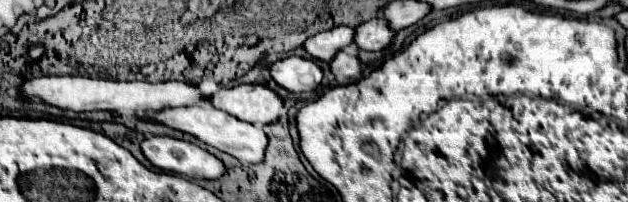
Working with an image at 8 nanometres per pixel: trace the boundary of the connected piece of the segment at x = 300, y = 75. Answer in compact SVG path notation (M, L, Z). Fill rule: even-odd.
M287 56L277 60L269 66L269 72L271 78L289 92L311 92L323 80L323 72L315 60L301 56Z

